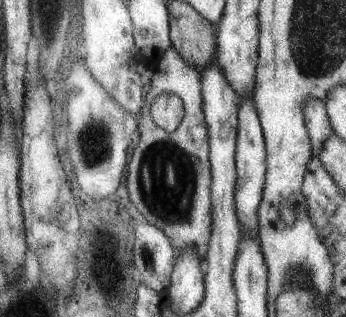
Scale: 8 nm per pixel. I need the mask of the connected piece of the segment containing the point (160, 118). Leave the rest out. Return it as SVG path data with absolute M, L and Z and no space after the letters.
M160 93L151 103L151 121L167 133L174 132L183 117L182 101L173 94Z

